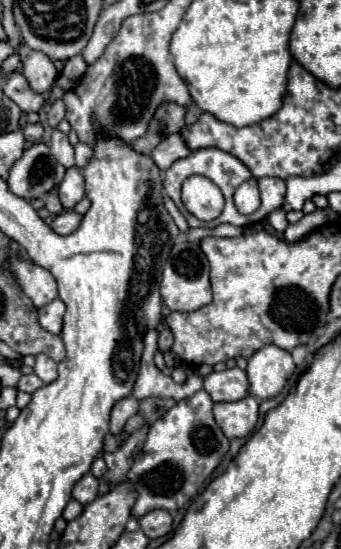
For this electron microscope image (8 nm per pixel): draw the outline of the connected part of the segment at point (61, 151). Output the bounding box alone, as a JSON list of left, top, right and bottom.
[50,128,74,168]

